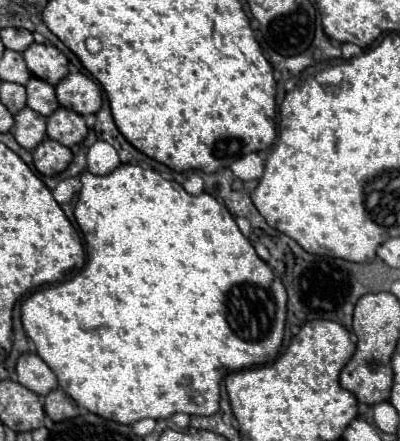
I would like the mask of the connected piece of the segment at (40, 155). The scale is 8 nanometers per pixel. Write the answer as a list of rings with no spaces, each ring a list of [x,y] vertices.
[[[44,139],[34,151],[34,165],[42,175],[58,175],[62,173],[70,161],[72,161],[72,151],[64,145],[60,145],[58,141],[52,139]]]

